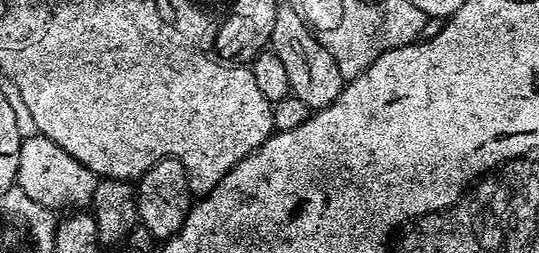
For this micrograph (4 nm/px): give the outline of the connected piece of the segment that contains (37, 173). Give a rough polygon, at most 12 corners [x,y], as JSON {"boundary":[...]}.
{"boundary":[[45,135],[21,142],[16,183],[55,213],[87,208],[98,176]]}

